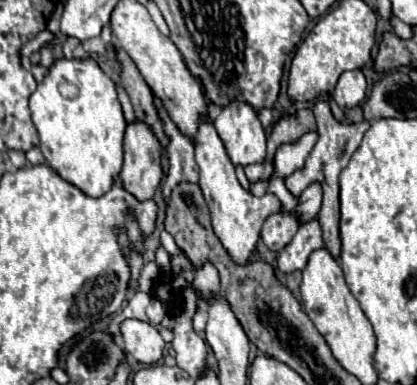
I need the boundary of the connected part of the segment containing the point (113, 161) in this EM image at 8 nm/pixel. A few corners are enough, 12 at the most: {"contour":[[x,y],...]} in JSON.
{"contour":[[56,59],[30,95],[46,163],[90,197],[122,169],[114,81]]}

